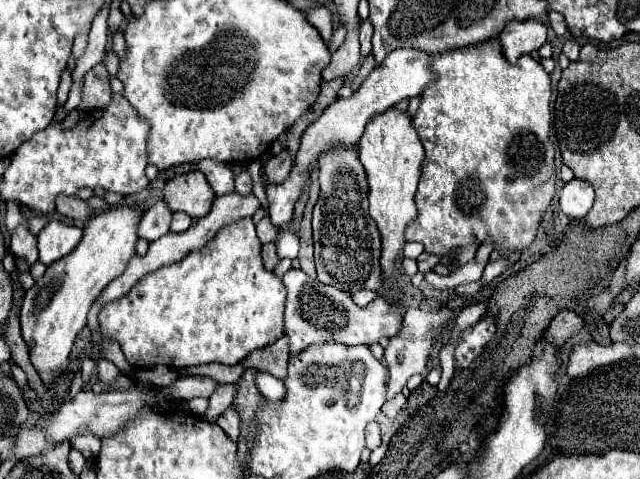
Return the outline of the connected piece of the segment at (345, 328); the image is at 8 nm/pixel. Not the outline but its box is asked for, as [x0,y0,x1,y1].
[282,270,406,354]

